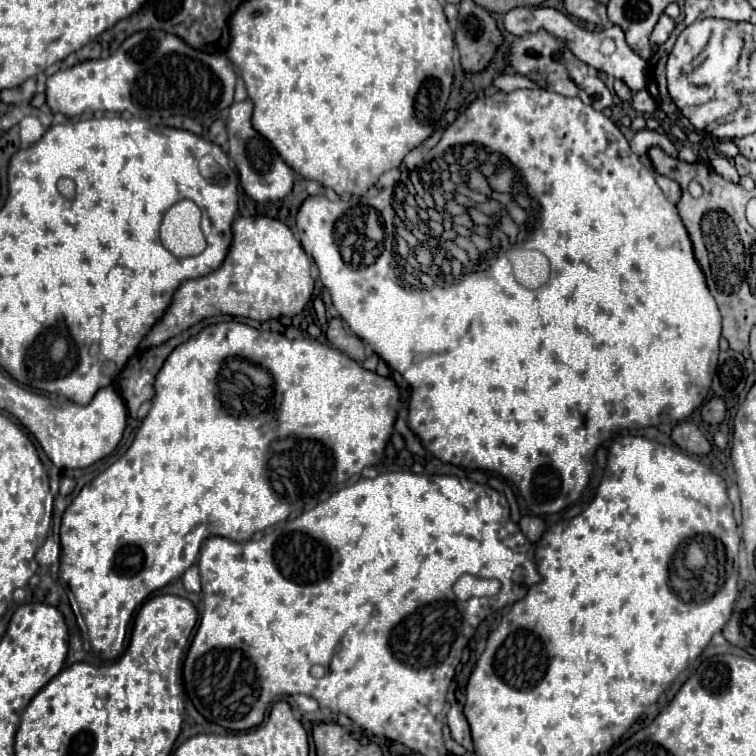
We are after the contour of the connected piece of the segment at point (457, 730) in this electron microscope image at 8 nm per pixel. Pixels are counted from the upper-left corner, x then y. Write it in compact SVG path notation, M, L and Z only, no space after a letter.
M455 703L451 707L451 711L447 713L447 721L451 727L451 736L457 743L465 743L463 747L467 752L473 752L470 727L465 719L465 715L461 715L461 707L459 703Z

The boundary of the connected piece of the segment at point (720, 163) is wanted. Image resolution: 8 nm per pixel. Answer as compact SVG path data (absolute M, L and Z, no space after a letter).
M715 155L715 157L711 157L709 161L711 161L711 167L713 167L723 179L733 181L733 183L739 181L739 173L737 173L735 165L733 165L725 155Z

